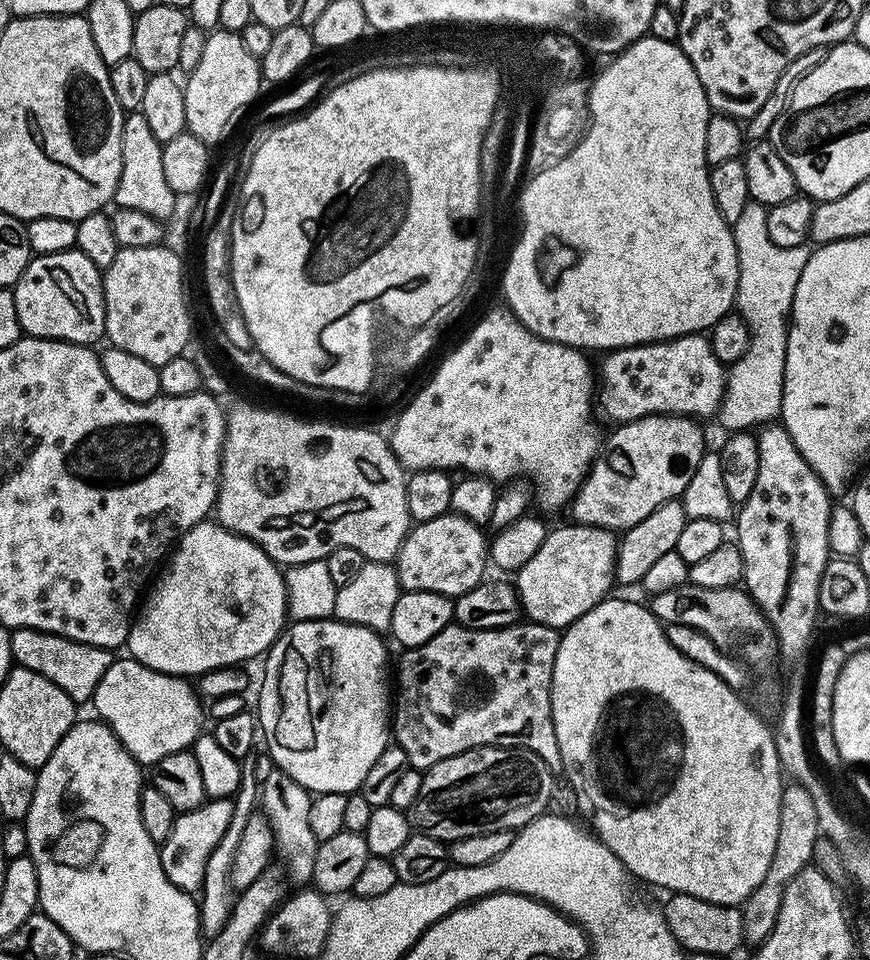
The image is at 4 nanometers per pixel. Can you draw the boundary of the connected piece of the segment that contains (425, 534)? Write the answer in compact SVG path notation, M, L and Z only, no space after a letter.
M455 514L417 523L394 561L401 589L453 598L470 594L470 590L485 583L484 571L490 568L490 540L484 537L484 532L483 527Z

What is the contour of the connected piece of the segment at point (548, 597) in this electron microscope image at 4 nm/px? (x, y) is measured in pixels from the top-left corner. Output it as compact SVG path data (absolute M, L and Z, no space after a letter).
M571 527L549 531L542 550L515 577L523 615L531 623L567 630L609 599L608 590L617 583L617 537L605 528Z

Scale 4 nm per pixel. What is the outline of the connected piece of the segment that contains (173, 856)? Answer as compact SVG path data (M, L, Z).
M213 800L205 804L203 808L177 815L174 834L160 848L166 878L170 878L174 886L178 886L183 892L189 894L199 893L203 889L208 859L212 857L227 834L233 818L232 800Z

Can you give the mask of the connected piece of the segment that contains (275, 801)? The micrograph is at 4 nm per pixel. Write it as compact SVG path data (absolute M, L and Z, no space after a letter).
M279 770L273 774L270 782L262 785L262 808L271 819L272 833L276 836L279 855L284 855L285 862L292 864L286 868L286 875L293 885L311 885L316 874L318 841L308 825L313 799L313 793Z

